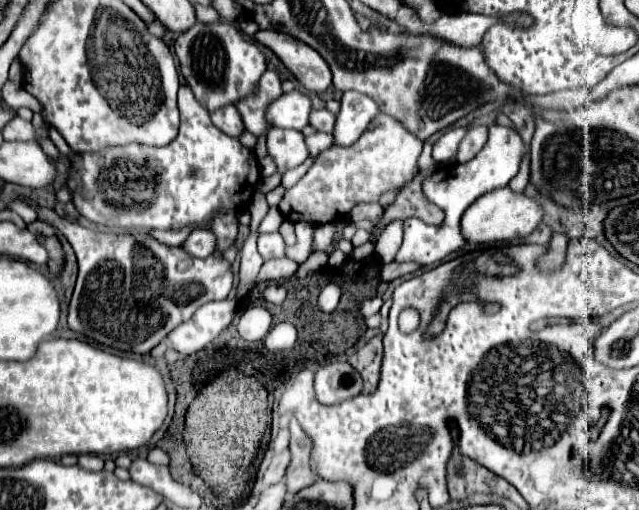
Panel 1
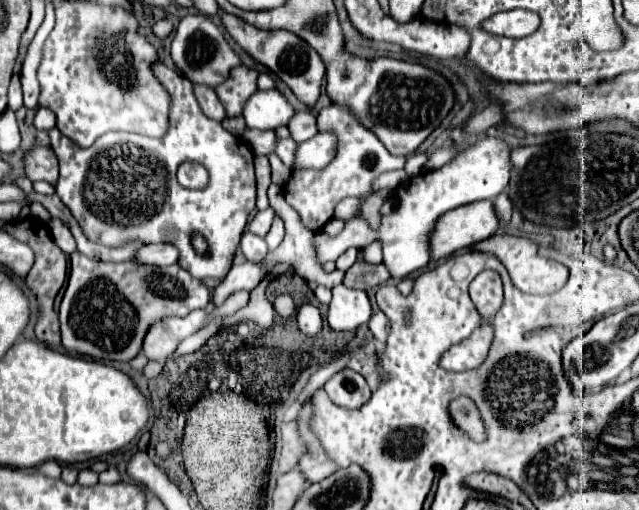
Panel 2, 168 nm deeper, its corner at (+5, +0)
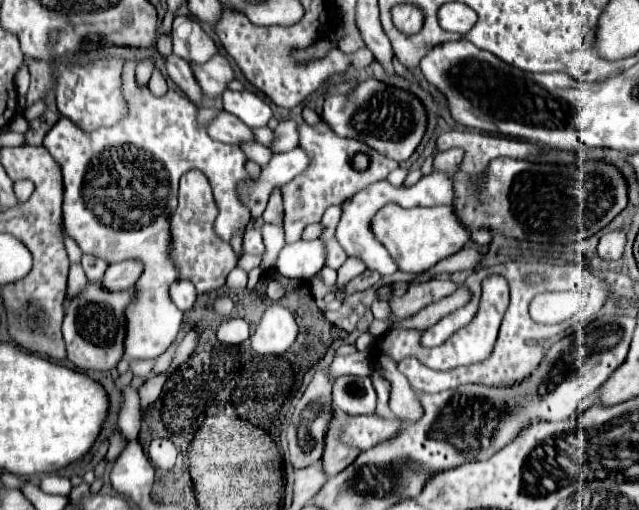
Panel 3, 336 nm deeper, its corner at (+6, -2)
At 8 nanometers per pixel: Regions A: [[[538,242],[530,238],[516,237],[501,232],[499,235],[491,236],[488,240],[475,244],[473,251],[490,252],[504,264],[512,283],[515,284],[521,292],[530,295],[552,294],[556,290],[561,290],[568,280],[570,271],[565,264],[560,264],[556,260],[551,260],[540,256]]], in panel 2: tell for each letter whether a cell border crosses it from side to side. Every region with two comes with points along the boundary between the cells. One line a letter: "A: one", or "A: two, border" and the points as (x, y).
A: one

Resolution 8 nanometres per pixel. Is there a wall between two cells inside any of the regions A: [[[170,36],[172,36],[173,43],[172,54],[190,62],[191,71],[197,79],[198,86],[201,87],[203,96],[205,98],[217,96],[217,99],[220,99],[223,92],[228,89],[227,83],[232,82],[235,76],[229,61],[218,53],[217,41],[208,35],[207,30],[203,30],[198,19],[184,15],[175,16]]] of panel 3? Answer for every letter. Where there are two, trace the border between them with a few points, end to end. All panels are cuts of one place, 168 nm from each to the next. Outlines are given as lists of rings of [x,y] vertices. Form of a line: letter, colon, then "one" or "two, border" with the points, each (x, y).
A: two, border (217, 53), (202, 62), (193, 61), (190, 63)

